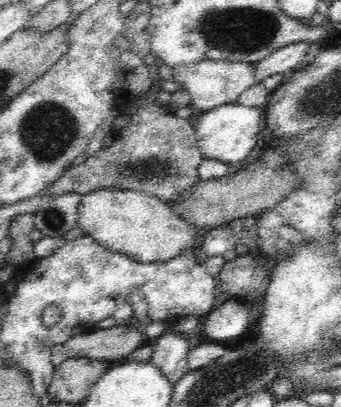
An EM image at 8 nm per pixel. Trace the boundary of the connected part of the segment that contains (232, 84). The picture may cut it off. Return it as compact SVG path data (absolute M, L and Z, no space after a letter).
M225 59L198 61L193 64L181 64L173 73L174 81L180 85L180 89L187 90L191 96L190 100L193 100L193 106L201 112L211 110L220 104L237 102L238 96L246 88L253 87L259 82L254 75L254 66L249 63L231 63Z

